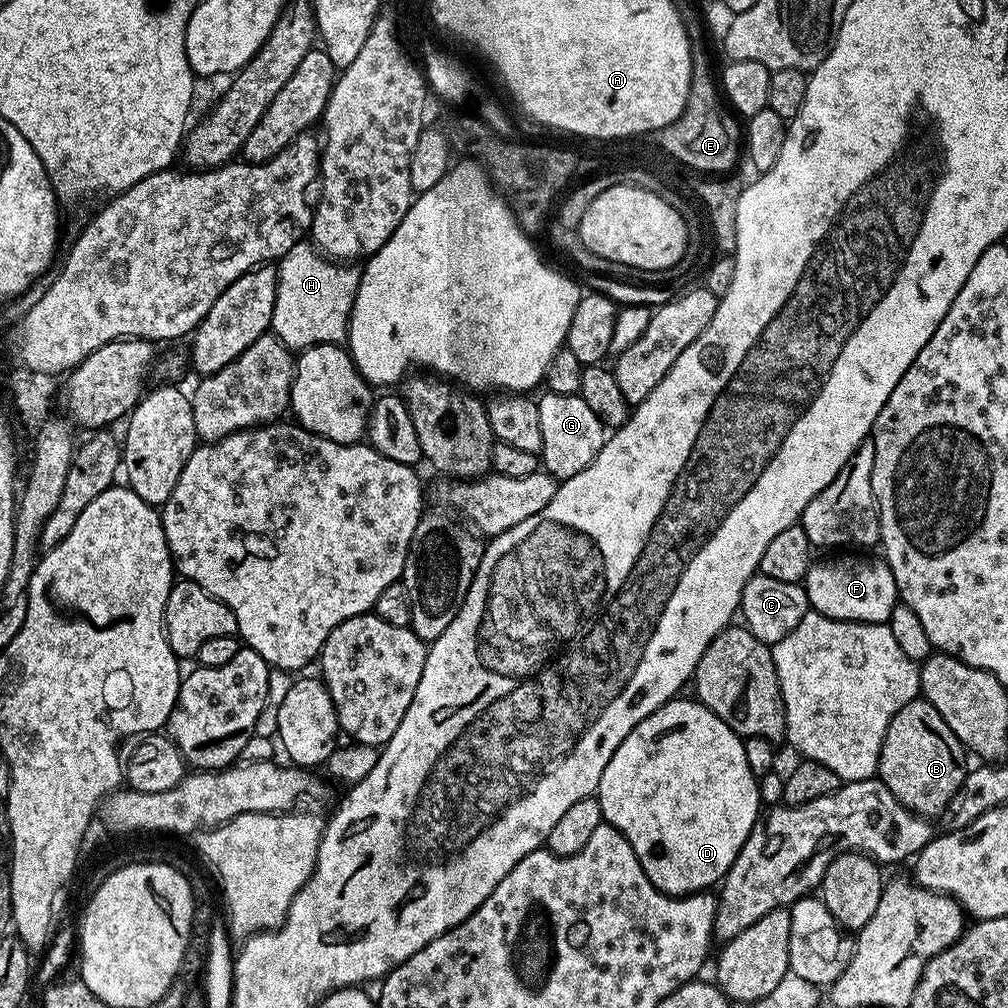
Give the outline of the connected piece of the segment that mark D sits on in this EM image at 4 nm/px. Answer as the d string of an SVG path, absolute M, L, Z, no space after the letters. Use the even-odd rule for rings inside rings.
M695 698L667 700L661 708L654 710L654 714L642 718L642 722L638 722L638 726L634 726L634 730L630 730L630 734L626 734L626 738L622 738L622 746L618 746L618 750L614 750L610 762L606 762L606 770L602 770L598 799L602 806L604 820L617 828L626 838L626 842L630 842L646 878L650 878L650 882L658 890L662 890L667 896L674 897L691 896L694 892L715 889L730 870L734 858L738 858L750 830L762 815L760 786L757 776L750 770L750 762L746 762L744 740L737 736L734 730L730 730L730 726L726 726L726 722L722 722L722 718L718 718L718 714L714 714Z

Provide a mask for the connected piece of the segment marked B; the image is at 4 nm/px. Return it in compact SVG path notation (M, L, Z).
M917 698L906 702L906 706L894 714L886 730L878 779L888 787L890 794L894 794L894 798L898 798L898 802L902 802L902 806L918 816L933 818L939 812L940 815L947 813L948 804L964 784L964 756L966 749L954 730L946 726L946 718L942 718L928 700Z

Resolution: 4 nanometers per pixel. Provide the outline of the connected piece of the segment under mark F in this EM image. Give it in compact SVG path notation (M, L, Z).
M836 554L833 560L817 559L809 566L802 587L811 611L835 620L857 620L863 624L887 624L898 593L887 560L867 560L864 554Z

